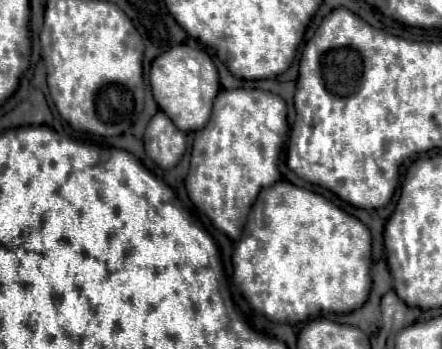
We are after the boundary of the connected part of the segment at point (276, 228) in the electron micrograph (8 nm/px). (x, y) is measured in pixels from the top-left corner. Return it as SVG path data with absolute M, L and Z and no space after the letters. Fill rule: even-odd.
M279 181L279 183L267 187L259 193L248 216L243 233L237 241L235 251L233 251L233 283L237 287L241 287L243 297L249 301L249 305L257 313L263 313L267 319L277 321L277 323L301 323L309 317L315 317L317 313L349 313L353 309L359 309L367 301L367 295L369 295L369 289L371 289L369 269L371 269L371 233L369 233L369 229L359 219L347 215L341 207L333 205L323 195L319 195L315 191L307 191L303 187L295 187L289 181Z

